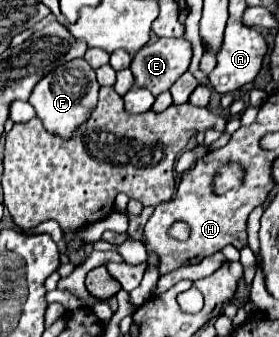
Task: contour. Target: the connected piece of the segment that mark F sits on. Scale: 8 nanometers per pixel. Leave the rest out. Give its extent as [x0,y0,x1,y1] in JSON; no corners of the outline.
[29,59,101,137]

